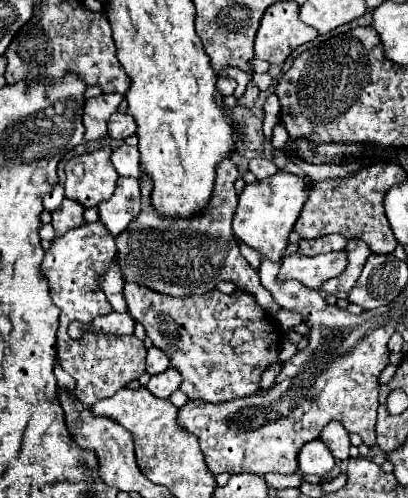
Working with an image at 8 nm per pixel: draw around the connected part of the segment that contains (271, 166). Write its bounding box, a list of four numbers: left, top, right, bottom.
[249,159,279,179]

